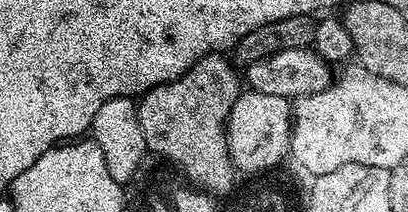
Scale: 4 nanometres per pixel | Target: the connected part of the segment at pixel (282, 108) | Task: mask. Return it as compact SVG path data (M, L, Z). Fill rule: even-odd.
M252 91L242 92L235 107L231 107L229 121L225 124L225 138L229 144L229 157L234 166L245 173L264 174L273 171L290 152L293 129L291 101L279 95L263 95Z

